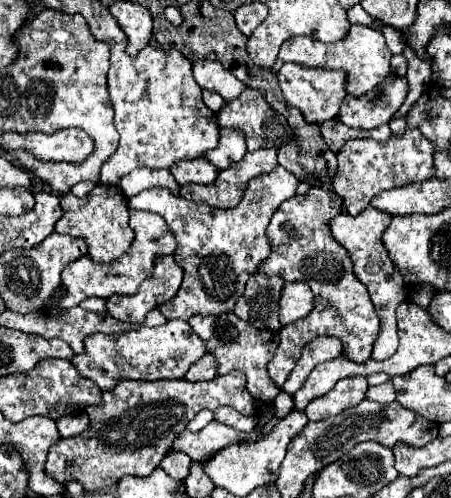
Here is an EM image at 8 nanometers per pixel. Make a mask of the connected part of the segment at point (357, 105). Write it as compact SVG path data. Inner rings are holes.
M389 74L389 80L383 80L377 88L373 88L365 96L345 96L337 118L353 128L371 130L379 124L391 120L391 116L399 110L405 96L409 92L407 80L397 74Z

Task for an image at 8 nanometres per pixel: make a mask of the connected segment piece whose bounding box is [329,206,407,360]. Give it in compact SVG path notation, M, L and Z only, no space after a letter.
M367 208L365 212L361 212L359 216L349 216L349 214L339 214L337 218L333 218L329 222L329 230L333 234L333 238L347 248L351 260L353 260L353 272L355 276L367 286L369 294L371 294L371 302L377 310L377 316L381 320L379 326L379 334L377 340L373 344L373 352L371 358L373 360L387 360L389 356L395 354L397 350L397 318L395 318L395 310L401 302L407 300L407 286L403 282L403 278L399 276L399 272L395 270L395 266L391 264L387 250L381 242L381 234L385 232L387 224L391 222L391 216L375 210L375 208Z

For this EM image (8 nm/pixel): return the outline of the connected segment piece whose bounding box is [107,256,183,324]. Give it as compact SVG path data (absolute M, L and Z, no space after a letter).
M173 256L159 258L153 276L141 284L137 294L133 294L133 296L119 296L119 294L109 296L107 312L121 322L143 324L145 316L153 308L159 308L161 304L169 302L177 294L177 290L181 286L181 278L183 278L183 270L173 260Z

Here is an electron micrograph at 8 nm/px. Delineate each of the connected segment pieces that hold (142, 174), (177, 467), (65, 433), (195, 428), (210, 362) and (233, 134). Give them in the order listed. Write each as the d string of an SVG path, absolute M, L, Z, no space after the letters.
M137 168L137 170L129 172L127 176L123 176L119 186L123 188L127 198L137 196L139 192L149 190L149 188L169 188L169 192L173 192L173 196L181 196L179 194L179 184L175 182L175 178L171 176L169 170Z
M169 452L163 462L161 468L175 480L185 480L189 470L191 470L191 460L189 456L185 456L185 452Z
M85 412L61 416L55 422L57 422L57 430L59 430L61 438L69 438L69 436L81 434L81 432L85 432L89 428L89 416Z
M201 410L201 412L187 424L187 430L189 430L189 432L199 432L199 430L205 428L211 420L213 420L213 412L209 412L209 410Z
M205 354L201 360L197 360L189 372L185 374L187 380L191 382L201 382L201 380L213 380L215 378L215 358L211 354Z
M221 128L219 130L219 146L209 150L205 154L205 158L217 168L217 170L225 170L229 166L233 166L237 160L241 160L247 152L245 146L245 134L241 134L239 130L233 128Z

